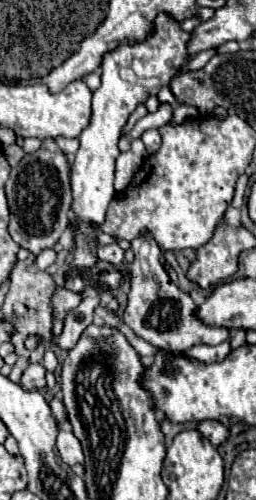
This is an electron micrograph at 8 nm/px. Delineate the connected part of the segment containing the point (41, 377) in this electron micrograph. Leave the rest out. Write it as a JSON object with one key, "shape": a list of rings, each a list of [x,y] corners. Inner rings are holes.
{"shape":[[[29,364],[23,372],[21,384],[29,390],[43,390],[45,388],[45,368],[43,364]]]}

